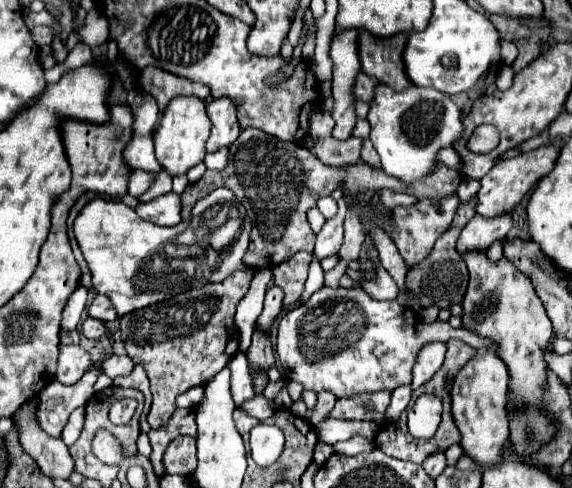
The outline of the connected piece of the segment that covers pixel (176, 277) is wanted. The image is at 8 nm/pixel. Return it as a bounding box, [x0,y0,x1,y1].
[74,187,252,317]

